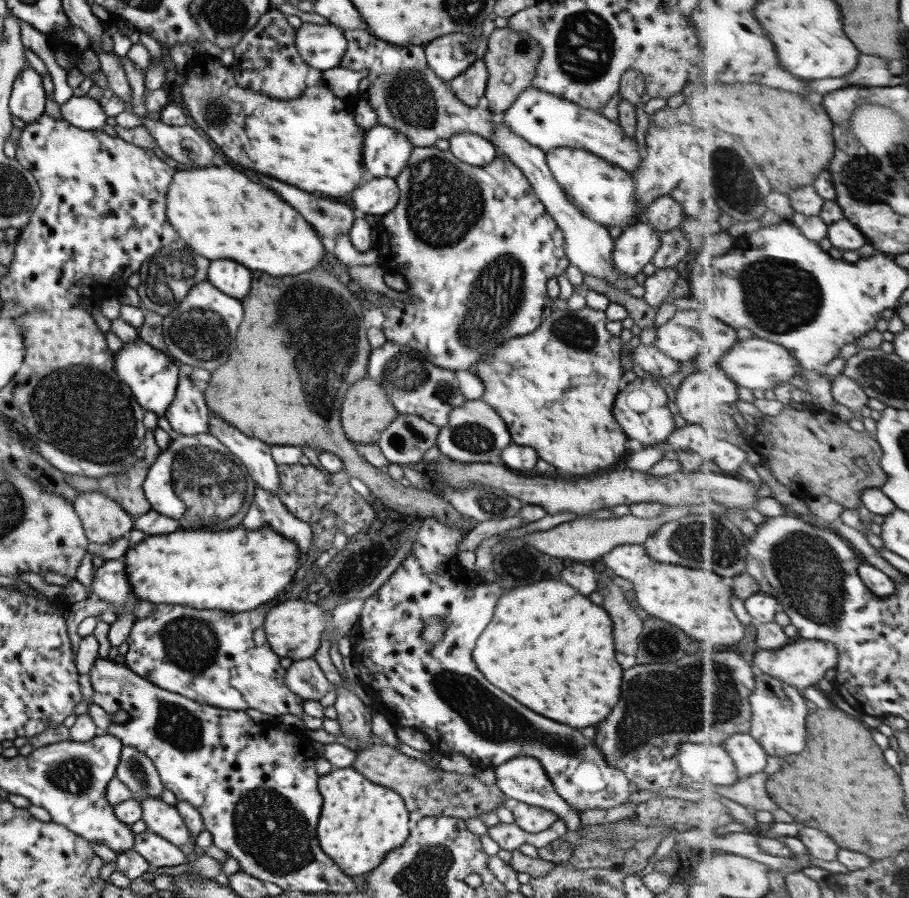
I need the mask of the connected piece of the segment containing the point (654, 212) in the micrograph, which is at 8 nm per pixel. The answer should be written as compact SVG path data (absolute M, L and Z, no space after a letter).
M670 195L657 196L651 200L643 221L658 233L678 228L685 218L679 204Z

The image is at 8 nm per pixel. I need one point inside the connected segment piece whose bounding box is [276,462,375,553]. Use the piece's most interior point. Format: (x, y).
(327, 504)

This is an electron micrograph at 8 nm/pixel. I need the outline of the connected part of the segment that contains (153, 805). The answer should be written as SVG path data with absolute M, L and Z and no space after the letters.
M145 797L137 801L141 804L140 820L145 823L146 831L165 838L179 848L186 844L189 832L174 805L166 804L159 797Z

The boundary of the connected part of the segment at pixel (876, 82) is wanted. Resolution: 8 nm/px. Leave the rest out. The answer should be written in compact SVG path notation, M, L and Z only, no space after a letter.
M863 54L863 60L859 60L859 68L851 76L845 76L847 84L851 86L889 86L891 78L893 74L889 70L889 62L867 54Z

